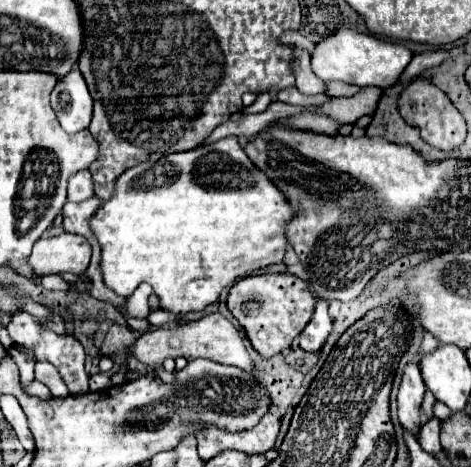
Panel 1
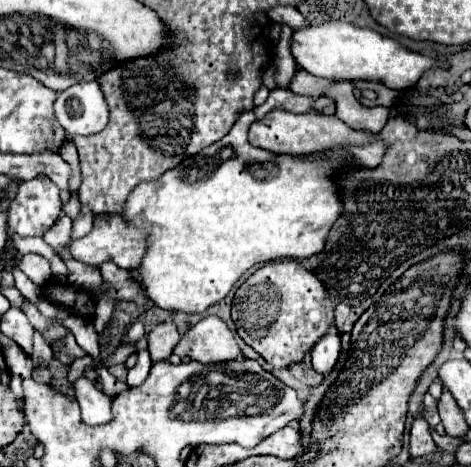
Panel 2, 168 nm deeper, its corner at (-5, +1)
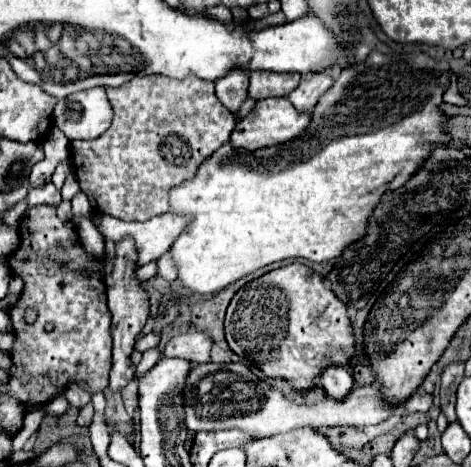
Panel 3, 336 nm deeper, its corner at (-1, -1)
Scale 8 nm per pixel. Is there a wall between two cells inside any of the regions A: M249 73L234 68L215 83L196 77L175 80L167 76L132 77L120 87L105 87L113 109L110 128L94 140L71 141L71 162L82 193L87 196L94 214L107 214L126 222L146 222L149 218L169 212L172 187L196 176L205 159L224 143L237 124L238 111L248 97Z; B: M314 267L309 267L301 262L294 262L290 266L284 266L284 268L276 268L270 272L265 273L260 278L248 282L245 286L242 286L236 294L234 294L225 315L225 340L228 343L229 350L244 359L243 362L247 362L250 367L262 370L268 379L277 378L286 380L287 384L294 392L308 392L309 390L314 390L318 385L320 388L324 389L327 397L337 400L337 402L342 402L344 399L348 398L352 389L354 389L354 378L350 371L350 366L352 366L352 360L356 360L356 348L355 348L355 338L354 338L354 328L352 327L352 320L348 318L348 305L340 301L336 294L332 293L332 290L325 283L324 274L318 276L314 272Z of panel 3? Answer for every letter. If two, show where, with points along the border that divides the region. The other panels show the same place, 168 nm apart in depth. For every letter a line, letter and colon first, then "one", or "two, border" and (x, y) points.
A: two, border (215, 83), (215, 96), (237, 116)
B: two, border (349, 368), (341, 365), (326, 367), (316, 379), (317, 385)

